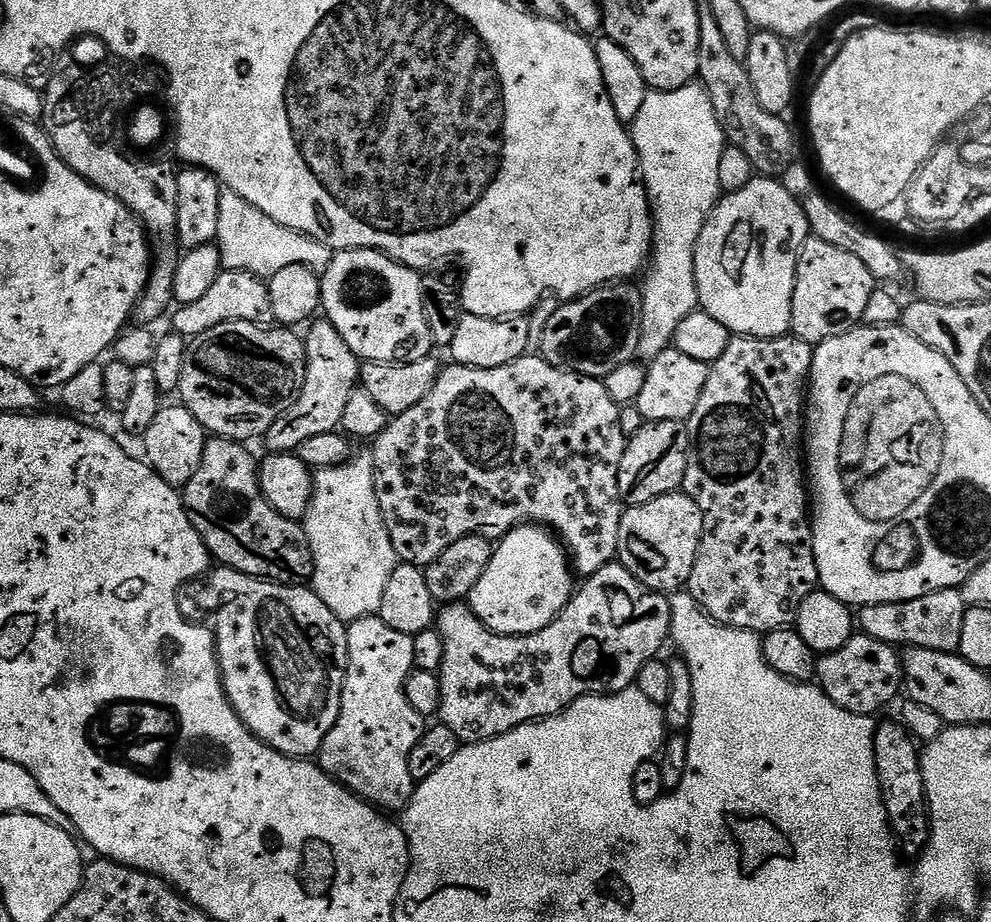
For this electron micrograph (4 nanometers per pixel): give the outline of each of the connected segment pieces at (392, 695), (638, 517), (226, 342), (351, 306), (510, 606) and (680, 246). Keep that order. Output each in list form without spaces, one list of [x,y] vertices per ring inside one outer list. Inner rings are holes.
[[[379,615],[351,621],[347,629],[348,669],[342,686],[340,713],[330,734],[326,734],[322,742],[318,763],[327,776],[333,776],[337,784],[344,785],[361,800],[368,801],[377,809],[399,813],[412,801],[414,781],[410,774],[408,755],[410,750],[414,750],[418,738],[426,727],[425,717],[420,716],[418,710],[414,710],[414,706],[410,706],[410,702],[404,697],[408,675],[416,666],[414,642],[412,637],[398,634],[398,630],[386,626],[386,622],[382,622]]]
[[[683,491],[671,492],[645,504],[633,504],[620,513],[618,526],[618,560],[638,582],[655,592],[675,594],[687,585],[694,558],[698,554],[704,533],[702,510],[684,495]]]
[[[226,322],[222,326],[214,326],[214,330],[206,330],[206,334],[191,337],[188,349],[186,350],[186,358],[182,362],[182,378],[178,389],[179,403],[190,410],[190,414],[194,414],[194,418],[198,418],[198,422],[203,426],[205,433],[211,434],[213,437],[222,440],[234,440],[237,442],[249,442],[248,440],[256,440],[267,437],[270,426],[274,426],[274,422],[278,422],[278,418],[282,418],[282,414],[286,414],[286,410],[290,410],[290,406],[298,398],[298,394],[304,385],[306,378],[306,350],[304,349],[304,341],[298,335],[295,336],[293,329],[288,326],[265,326],[262,324],[251,324],[250,322]]]
[[[345,248],[337,251],[332,257],[330,266],[322,273],[320,278],[320,307],[323,315],[334,326],[334,330],[338,330],[338,334],[342,334],[342,339],[346,341],[346,346],[350,346],[350,350],[354,350],[354,354],[361,361],[377,360],[387,364],[413,364],[422,358],[426,358],[433,351],[432,331],[426,322],[424,303],[422,302],[421,273],[415,268],[408,268],[405,264],[399,264],[397,260],[390,258],[385,252],[379,252],[373,248]]]
[[[533,523],[521,524],[500,537],[493,547],[490,566],[486,566],[486,574],[478,578],[478,586],[474,586],[466,603],[472,613],[492,632],[503,636],[529,636],[550,626],[568,605],[574,595],[572,576],[574,577],[574,569],[563,543],[547,527]]]
[[[699,82],[669,92],[649,91],[646,102],[642,102],[642,111],[630,125],[630,131],[640,159],[640,175],[644,177],[648,191],[648,204],[652,207],[652,251],[646,268],[648,281],[642,284],[640,341],[636,351],[641,361],[651,362],[655,356],[673,347],[678,326],[682,326],[691,312],[700,308],[694,254],[702,226],[706,226],[708,215],[715,210],[716,202],[722,195],[718,182],[718,162],[722,162],[726,141],[724,128],[714,114],[714,106],[710,106],[710,94],[706,94],[703,84]]]

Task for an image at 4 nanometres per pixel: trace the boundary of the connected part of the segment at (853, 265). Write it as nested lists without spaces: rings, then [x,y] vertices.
[[[809,235],[798,254],[791,335],[815,346],[824,340],[846,334],[863,321],[870,294],[877,287],[878,281],[859,258],[854,258],[854,254],[838,246],[830,246],[830,242],[822,242],[822,238]]]

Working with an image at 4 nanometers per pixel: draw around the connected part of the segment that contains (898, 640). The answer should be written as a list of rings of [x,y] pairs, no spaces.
[[[947,588],[897,604],[865,604],[858,612],[858,628],[863,635],[893,646],[959,653],[965,611],[960,588]]]

